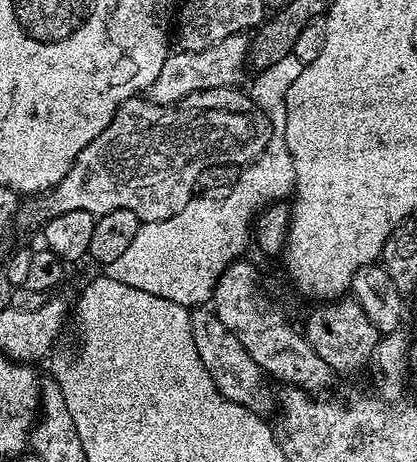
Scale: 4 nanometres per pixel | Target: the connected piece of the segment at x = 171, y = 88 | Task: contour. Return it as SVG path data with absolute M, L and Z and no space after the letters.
M241 32L232 34L204 50L171 51L166 57L164 66L160 66L160 74L156 74L156 82L152 82L152 86L148 89L148 99L153 104L178 104L197 92L237 85L242 71L247 71L249 55L249 39Z

